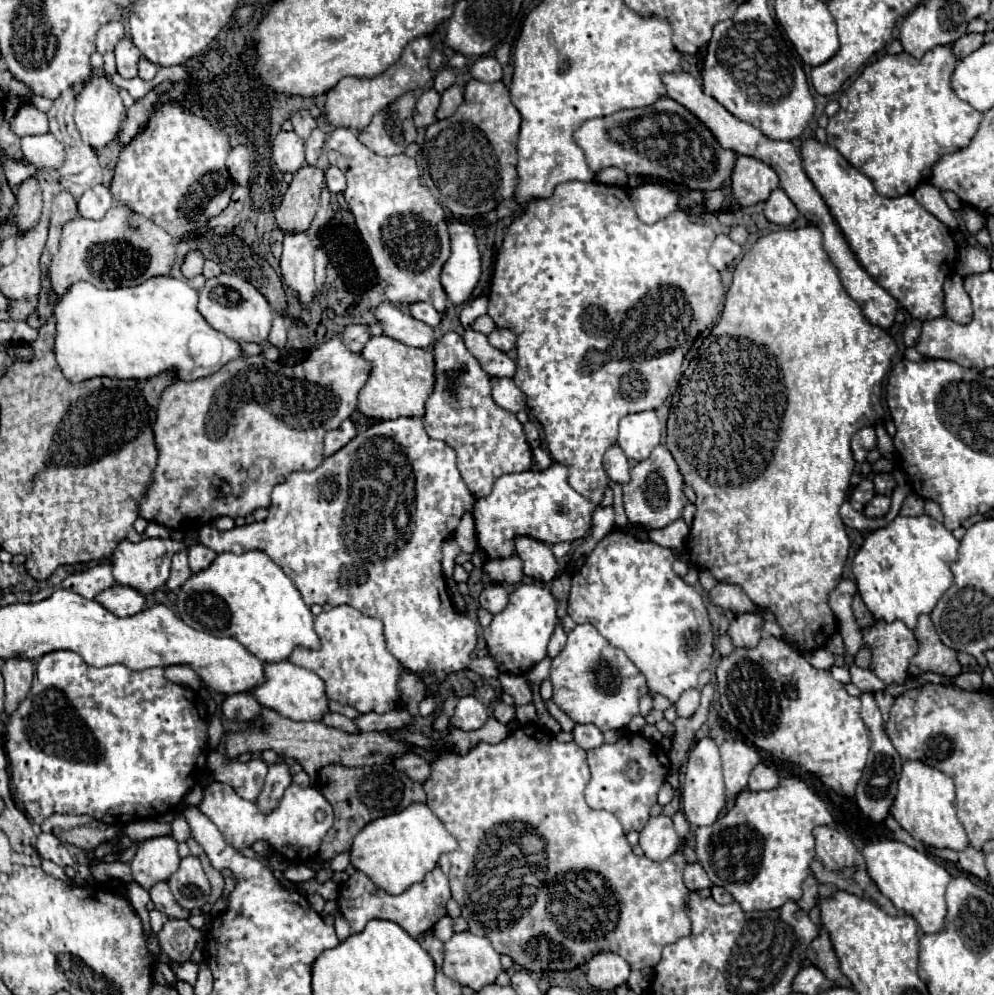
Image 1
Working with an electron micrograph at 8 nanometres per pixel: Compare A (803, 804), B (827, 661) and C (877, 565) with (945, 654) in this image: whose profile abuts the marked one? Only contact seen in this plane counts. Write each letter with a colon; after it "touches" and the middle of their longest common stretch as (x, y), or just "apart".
A: apart
B: apart
C: touches (917, 619)

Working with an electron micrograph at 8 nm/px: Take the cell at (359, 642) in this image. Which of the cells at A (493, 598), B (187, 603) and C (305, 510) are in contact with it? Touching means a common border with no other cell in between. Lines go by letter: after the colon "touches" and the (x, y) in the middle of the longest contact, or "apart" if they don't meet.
A: apart
B: touches (309, 647)
C: touches (382, 630)

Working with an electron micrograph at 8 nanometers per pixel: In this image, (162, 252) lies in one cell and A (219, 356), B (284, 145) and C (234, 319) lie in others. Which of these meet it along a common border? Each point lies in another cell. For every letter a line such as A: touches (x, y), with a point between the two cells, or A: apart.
A: touches (110, 288)
B: apart
C: apart

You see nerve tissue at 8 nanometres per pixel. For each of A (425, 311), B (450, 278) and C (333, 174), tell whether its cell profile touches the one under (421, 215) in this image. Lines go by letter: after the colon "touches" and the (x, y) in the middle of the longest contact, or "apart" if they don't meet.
A: touches (427, 303)
B: touches (443, 266)
C: touches (343, 175)

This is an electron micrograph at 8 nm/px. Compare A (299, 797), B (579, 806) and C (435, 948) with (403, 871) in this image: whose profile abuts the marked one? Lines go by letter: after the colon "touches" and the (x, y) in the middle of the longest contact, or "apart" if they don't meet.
A: apart
B: touches (447, 831)
C: apart

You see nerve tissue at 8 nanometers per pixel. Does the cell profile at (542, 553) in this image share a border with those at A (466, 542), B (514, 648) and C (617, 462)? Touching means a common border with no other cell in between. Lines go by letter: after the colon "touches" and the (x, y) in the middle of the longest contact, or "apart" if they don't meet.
A: apart
B: touches (540, 583)
C: apart

